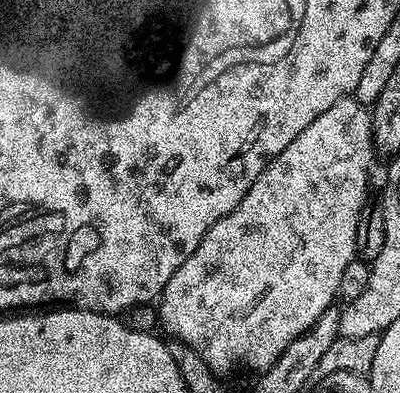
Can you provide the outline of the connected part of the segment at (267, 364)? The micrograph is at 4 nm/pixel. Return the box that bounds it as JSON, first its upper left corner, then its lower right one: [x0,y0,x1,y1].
[159,97,373,376]

